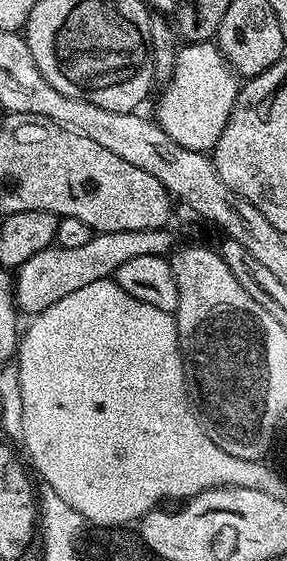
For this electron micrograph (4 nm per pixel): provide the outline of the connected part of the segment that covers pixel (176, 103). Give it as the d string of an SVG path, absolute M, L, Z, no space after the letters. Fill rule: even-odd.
M212 40L182 44L177 51L173 80L160 90L155 120L167 135L171 135L171 139L175 139L175 143L179 143L179 147L208 154L219 135L223 135L223 127L227 127L238 88L238 74L230 69Z

